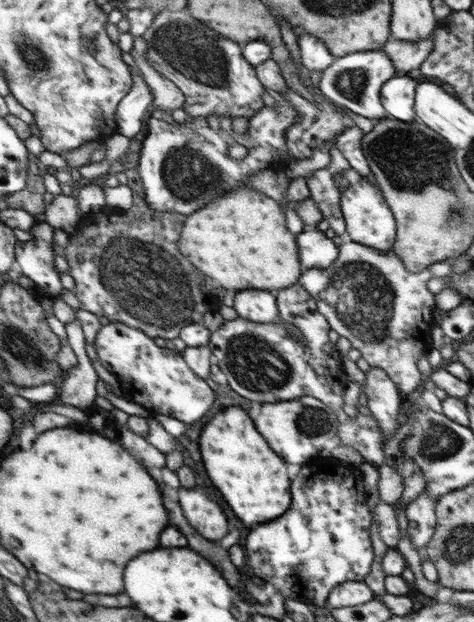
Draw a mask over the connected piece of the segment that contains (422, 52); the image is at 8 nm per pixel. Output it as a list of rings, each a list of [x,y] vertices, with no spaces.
[[[434,31],[427,39],[416,40],[416,42],[388,41],[381,52],[387,60],[390,60],[397,74],[408,74],[412,70],[417,70],[420,63],[426,60],[433,44]]]

